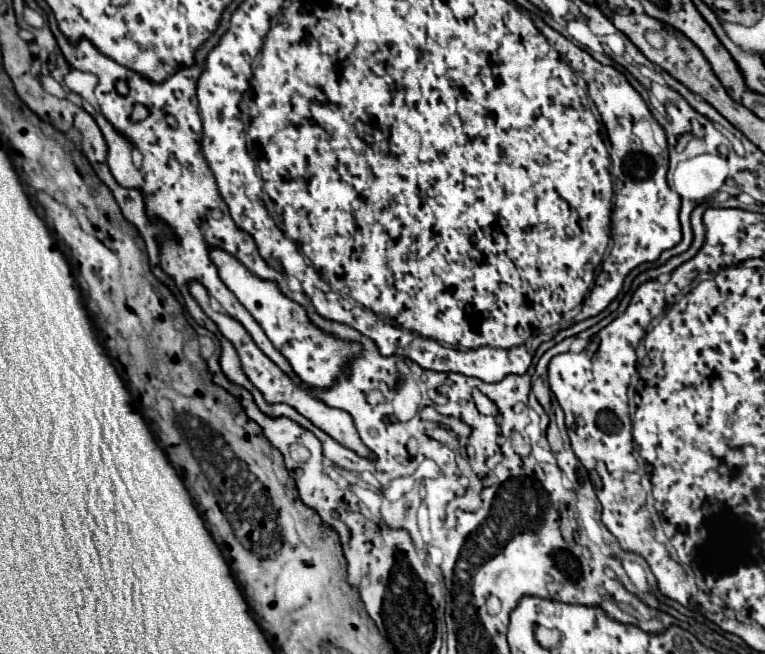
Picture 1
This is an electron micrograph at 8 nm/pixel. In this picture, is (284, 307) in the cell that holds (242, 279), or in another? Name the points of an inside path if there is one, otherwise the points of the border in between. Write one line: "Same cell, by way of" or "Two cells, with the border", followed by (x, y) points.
Same cell, by way of (262, 294)

